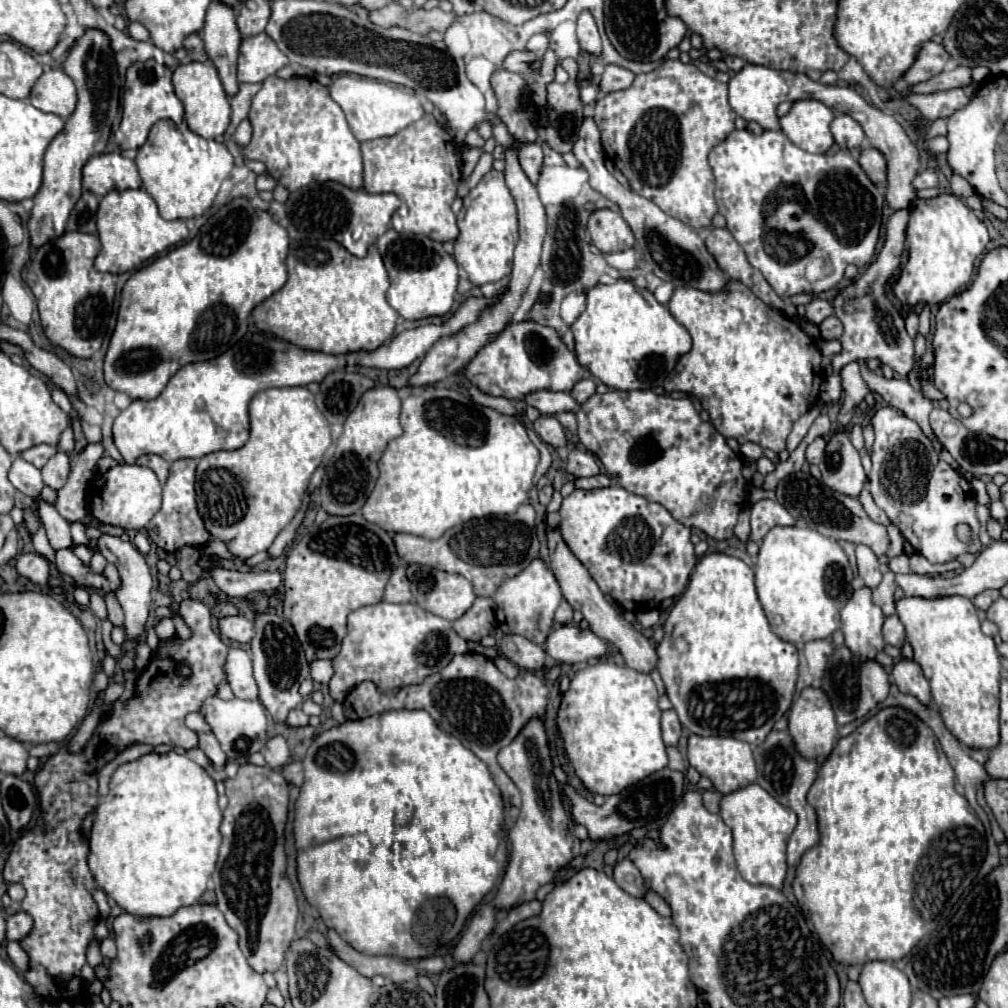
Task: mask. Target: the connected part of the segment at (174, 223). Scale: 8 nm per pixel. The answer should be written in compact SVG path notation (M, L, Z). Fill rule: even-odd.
M144 188L110 192L100 200L100 206L98 206L98 236L100 236L102 248L100 248L100 254L96 256L94 266L100 272L110 272L110 274L136 270L142 262L150 260L154 254L160 254L170 246L176 246L180 242L194 238L212 214L213 211L209 211L202 216L186 220L166 220L158 214L156 202Z

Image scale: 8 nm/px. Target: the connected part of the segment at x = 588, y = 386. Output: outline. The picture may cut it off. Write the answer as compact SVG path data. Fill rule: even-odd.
M584 378L584 380L580 380L580 382L572 388L570 394L572 394L572 398L574 398L578 404L584 404L594 392L596 392L596 384L594 384L592 380L586 380L586 378Z

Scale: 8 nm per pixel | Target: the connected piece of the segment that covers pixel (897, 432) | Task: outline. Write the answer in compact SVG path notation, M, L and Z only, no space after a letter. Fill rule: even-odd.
M890 406L888 408L878 408L872 414L870 424L872 424L874 434L876 434L876 440L870 448L872 472L868 476L868 486L870 486L872 498L888 514L892 524L900 528L902 536L914 546L914 550L920 552L922 556L926 556L930 562L954 560L962 552L980 552L982 544L978 540L976 500L974 500L974 492L972 492L970 482L964 476L960 476L960 472L956 472L948 462L944 462L934 452L934 446L922 434L918 424L914 420L910 420L908 416L904 416L902 412L898 412L896 408L890 408ZM874 480L880 482L880 492L874 490L874 486L876 486ZM958 524L966 524L970 528L970 540L968 542L958 540L958 536L956 536L956 526Z

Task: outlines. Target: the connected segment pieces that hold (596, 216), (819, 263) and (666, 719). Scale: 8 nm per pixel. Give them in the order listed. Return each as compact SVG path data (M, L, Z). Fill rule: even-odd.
M596 210L588 218L588 232L592 244L602 252L622 252L634 246L634 234L630 226L622 220L620 212L614 210Z
M734 130L708 154L708 162L716 178L718 212L726 218L726 228L746 252L748 262L762 272L780 298L790 298L802 292L820 294L832 290L842 280L848 264L864 270L874 260L882 224L884 194L872 184L860 164L852 158L850 150L840 150L834 156L810 154L792 144L782 130L766 130L758 136L750 130ZM790 192L794 196L786 206L782 206L778 198Z
M674 710L662 712L662 738L666 746L678 746L678 740L682 736L682 726Z

